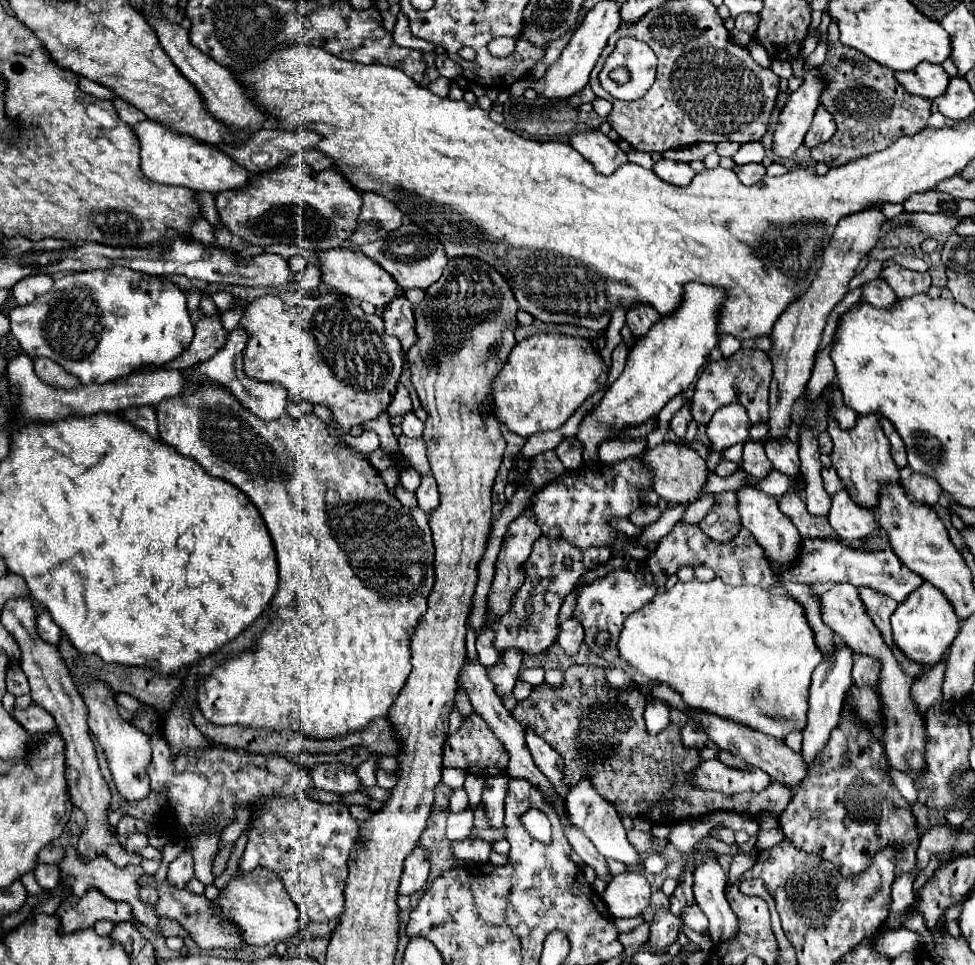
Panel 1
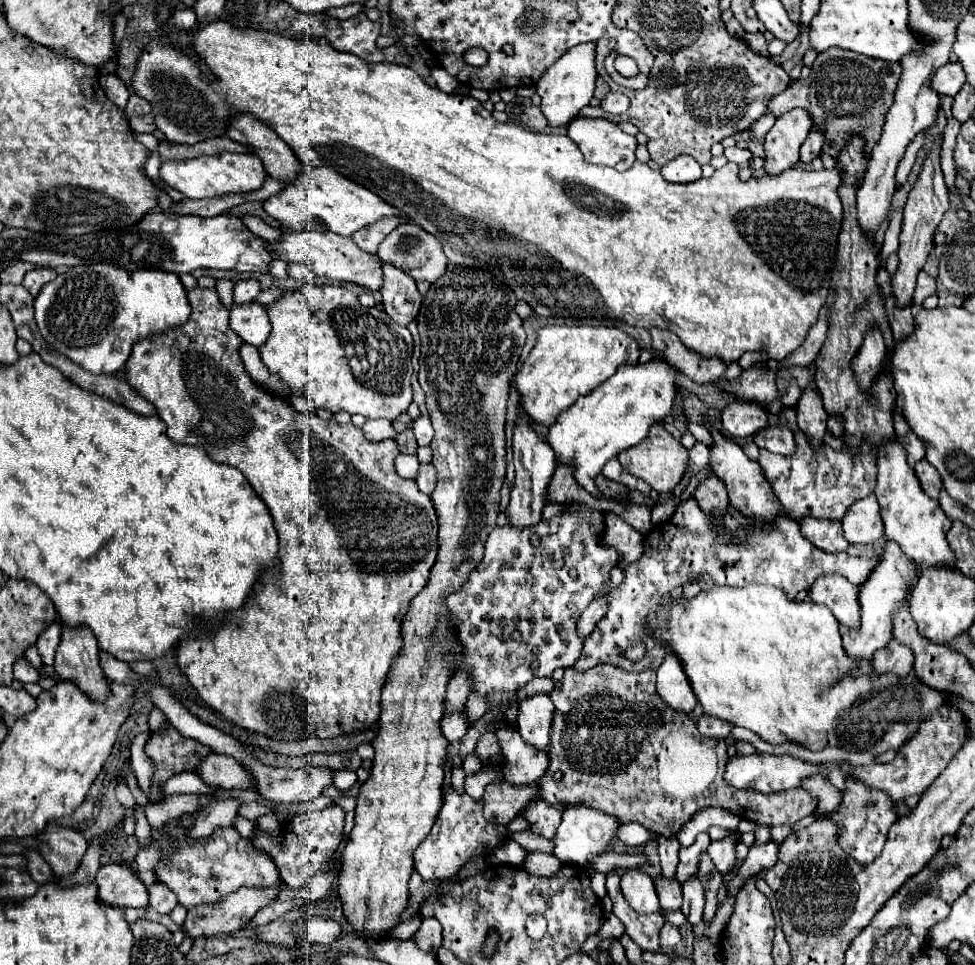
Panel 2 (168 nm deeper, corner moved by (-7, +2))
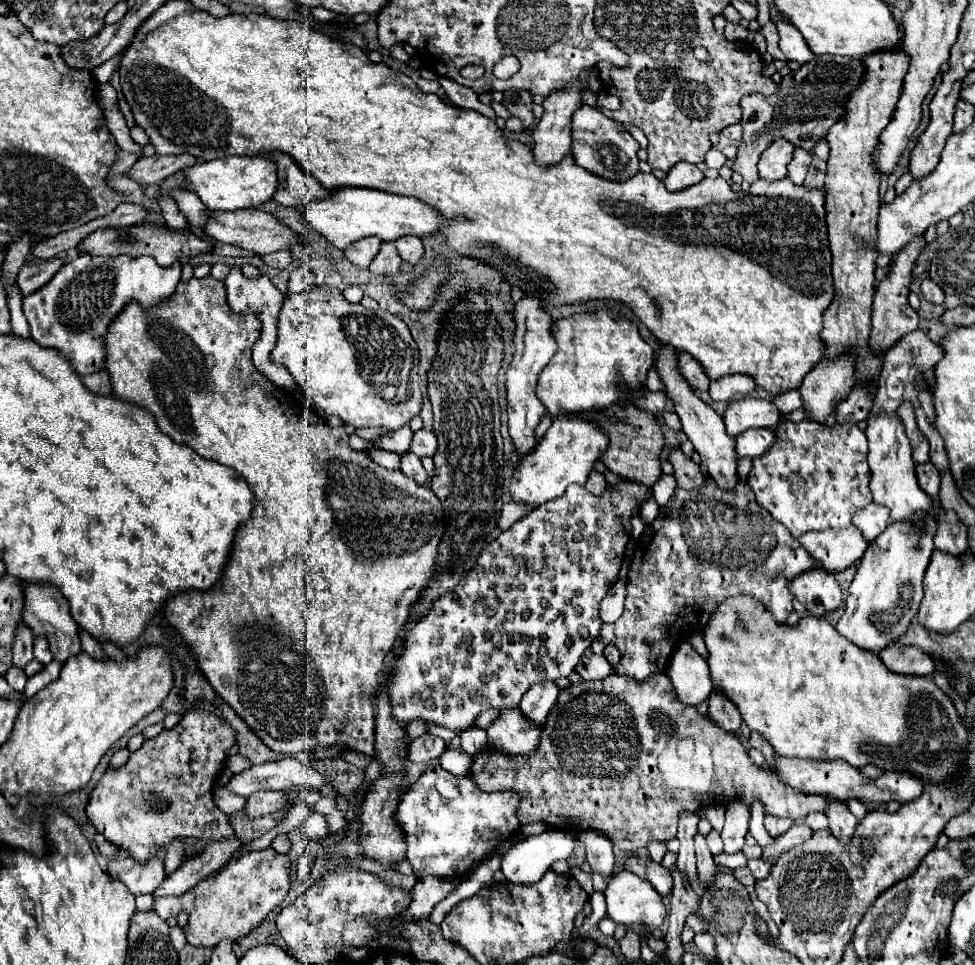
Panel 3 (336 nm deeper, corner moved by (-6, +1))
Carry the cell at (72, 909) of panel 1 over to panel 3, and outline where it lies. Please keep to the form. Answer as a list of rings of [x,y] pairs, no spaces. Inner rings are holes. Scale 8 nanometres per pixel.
[[[158,856],[158,860],[150,860],[150,864],[138,864],[132,858],[114,858],[110,860],[106,874],[126,882],[126,888],[134,896],[152,894],[154,888],[158,888],[166,878],[162,856]]]

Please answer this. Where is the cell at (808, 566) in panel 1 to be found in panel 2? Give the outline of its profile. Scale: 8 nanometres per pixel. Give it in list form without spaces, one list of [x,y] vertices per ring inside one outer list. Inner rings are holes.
[[[693,497],[685,499],[671,519],[659,523],[643,539],[643,555],[625,569],[625,581],[615,591],[607,593],[609,611],[601,619],[591,635],[585,639],[585,647],[575,671],[587,671],[601,663],[617,665],[625,671],[641,673],[645,669],[657,669],[667,649],[659,643],[653,633],[647,629],[647,619],[657,611],[661,597],[671,593],[675,587],[681,587],[689,581],[699,579],[703,573],[709,573],[717,585],[745,587],[749,583],[775,585],[785,591],[787,599],[795,599],[797,593],[807,591],[821,575],[839,573],[855,585],[861,585],[871,569],[877,563],[877,557],[851,557],[849,553],[823,553],[811,545],[799,531],[797,523],[791,523],[787,517],[775,521],[757,521],[741,515],[731,505],[723,515],[705,515]],[[645,643],[647,655],[633,663],[623,653],[629,645]]]

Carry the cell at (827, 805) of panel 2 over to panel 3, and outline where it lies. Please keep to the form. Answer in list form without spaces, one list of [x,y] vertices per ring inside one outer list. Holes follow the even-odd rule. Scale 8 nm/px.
[[[828,798],[828,804],[826,804],[824,814],[828,816],[830,830],[834,832],[834,836],[846,838],[846,836],[852,836],[854,834],[854,828],[858,824],[858,818],[846,808],[844,802],[834,800],[834,798]]]

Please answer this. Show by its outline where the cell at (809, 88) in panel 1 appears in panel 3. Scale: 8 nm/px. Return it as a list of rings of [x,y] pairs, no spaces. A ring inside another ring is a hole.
[[[776,138],[760,156],[760,162],[758,162],[760,178],[764,178],[764,180],[786,178],[786,174],[788,174],[786,168],[792,160],[792,152],[794,152],[794,144],[790,140]]]

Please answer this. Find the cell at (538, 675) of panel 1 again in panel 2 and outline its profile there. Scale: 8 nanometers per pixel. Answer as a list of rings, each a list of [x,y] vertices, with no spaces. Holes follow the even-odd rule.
[[[533,695],[519,701],[517,725],[521,737],[543,751],[549,751],[549,729],[553,719],[553,701],[549,695]]]

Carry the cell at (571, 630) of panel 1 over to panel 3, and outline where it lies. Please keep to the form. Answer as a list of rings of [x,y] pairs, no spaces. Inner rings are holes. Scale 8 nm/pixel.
[[[618,580],[600,602],[600,618],[602,618],[602,622],[614,622],[614,620],[618,620],[622,616],[624,598],[626,598],[624,582]]]

